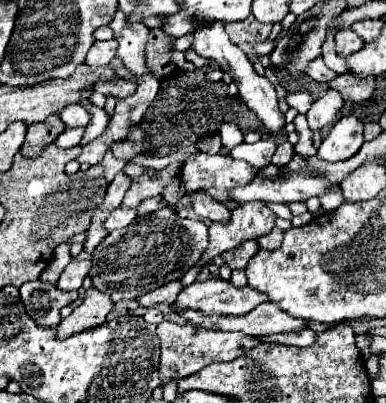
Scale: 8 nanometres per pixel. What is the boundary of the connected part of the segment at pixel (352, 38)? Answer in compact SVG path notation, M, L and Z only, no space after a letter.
M350 28L348 30L340 30L336 34L336 54L338 56L348 56L348 54L360 50L362 46L364 46L362 38L356 36L356 32L352 32Z

